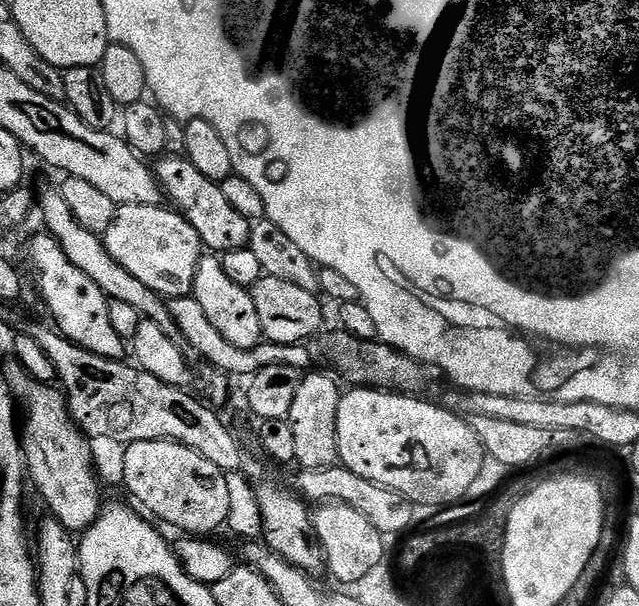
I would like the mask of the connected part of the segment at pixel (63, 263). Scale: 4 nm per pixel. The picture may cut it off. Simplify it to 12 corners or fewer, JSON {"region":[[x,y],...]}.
{"region":[[48,232],[29,245],[52,324],[71,343],[120,361],[109,298]]}

